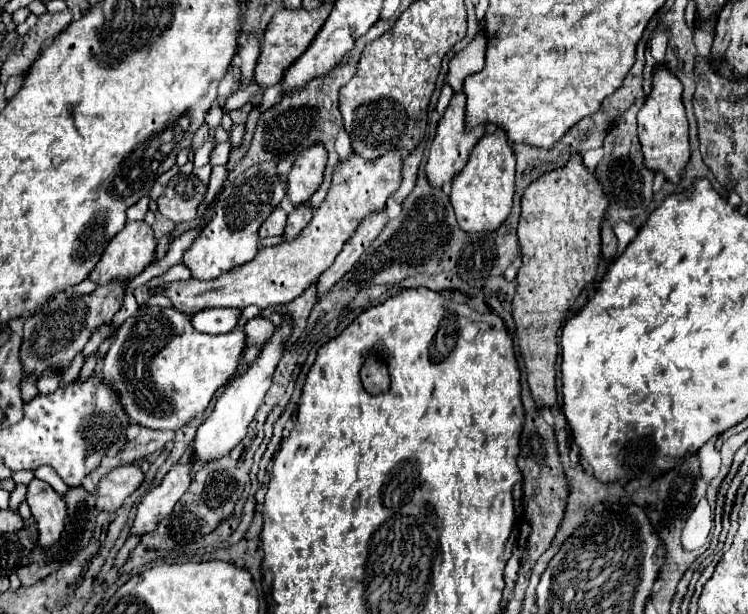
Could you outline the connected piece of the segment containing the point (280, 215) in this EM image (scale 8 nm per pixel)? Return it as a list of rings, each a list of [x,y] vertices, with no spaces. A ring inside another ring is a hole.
[[[277,207],[273,209],[273,213],[263,221],[261,229],[259,229],[259,237],[269,237],[269,235],[281,235],[283,229],[285,229],[285,221],[287,221],[287,213]]]

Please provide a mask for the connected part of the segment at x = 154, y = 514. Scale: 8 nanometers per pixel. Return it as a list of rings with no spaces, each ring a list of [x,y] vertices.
[[[189,457],[173,465],[173,469],[165,475],[161,485],[149,491],[137,505],[137,515],[135,515],[135,521],[131,523],[129,535],[145,535],[155,531],[161,519],[171,513],[179,497],[189,487],[191,473],[193,473],[193,461]]]

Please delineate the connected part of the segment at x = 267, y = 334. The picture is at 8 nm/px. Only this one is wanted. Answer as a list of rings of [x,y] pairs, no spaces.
[[[253,317],[245,323],[243,327],[245,335],[247,335],[247,347],[245,347],[245,361],[251,363],[259,357],[263,345],[265,345],[265,339],[271,339],[271,335],[275,333],[275,325],[265,319],[265,317]]]

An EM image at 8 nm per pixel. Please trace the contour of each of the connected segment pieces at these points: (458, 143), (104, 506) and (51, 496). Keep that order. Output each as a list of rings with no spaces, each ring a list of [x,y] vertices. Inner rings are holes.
[[[457,93],[451,99],[445,115],[441,117],[435,139],[431,143],[429,159],[425,165],[425,175],[427,175],[429,185],[435,189],[441,189],[445,183],[451,183],[453,177],[467,165],[471,149],[473,149],[473,145],[477,145],[477,141],[483,137],[483,133],[485,133],[485,129],[473,129],[473,133],[465,133],[465,95]]]
[[[137,463],[121,465],[109,471],[97,489],[97,509],[101,511],[117,511],[123,501],[143,483],[143,471]]]
[[[33,479],[27,487],[27,503],[39,527],[39,545],[49,549],[61,537],[65,529],[67,509],[63,497],[59,497],[53,487],[45,481]]]

